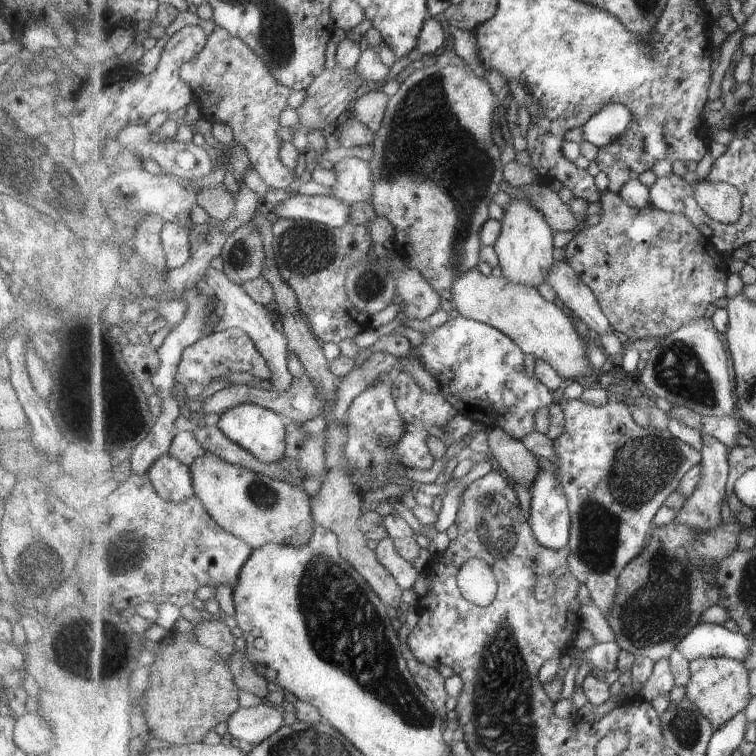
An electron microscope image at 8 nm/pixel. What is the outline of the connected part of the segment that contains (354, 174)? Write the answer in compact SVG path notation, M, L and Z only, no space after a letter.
M345 157L330 167L336 176L329 193L348 204L368 202L373 198L375 182L369 162L357 157Z

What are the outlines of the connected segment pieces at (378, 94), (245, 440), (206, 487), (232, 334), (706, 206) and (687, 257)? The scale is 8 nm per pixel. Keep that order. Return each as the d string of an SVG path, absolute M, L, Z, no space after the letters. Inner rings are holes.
M369 91L355 102L356 118L361 120L365 126L369 126L371 132L379 132L389 99L382 91Z
M253 403L237 405L219 416L218 427L243 450L251 452L259 460L273 464L286 456L288 418L277 411Z
M205 452L190 466L197 496L208 513L225 530L244 539L254 549L269 543L300 547L313 538L316 520L312 512L312 498L303 487L285 480L235 466L224 458Z
M228 328L204 335L189 348L185 348L176 374L179 386L184 390L186 400L195 400L203 389L211 384L215 378L223 378L232 372L246 372L259 379L270 380L273 376L269 368L268 359L261 354L252 336L240 328Z
M708 154L696 163L695 180L690 183L695 188L695 202L709 218L723 224L736 223L743 212L742 194L732 184L707 182L713 162L715 158Z
M608 188L603 191L600 206L599 222L574 235L565 246L565 260L593 290L611 326L624 340L665 338L679 330L679 326L703 318L711 302L727 296L730 272L726 255L685 214L661 210L655 204L649 208L633 208L619 193L612 193Z

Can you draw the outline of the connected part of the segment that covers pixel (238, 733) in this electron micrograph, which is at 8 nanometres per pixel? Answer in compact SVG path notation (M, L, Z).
M261 703L255 707L240 707L227 718L226 724L234 738L245 740L254 746L279 732L285 726L285 720L280 707Z

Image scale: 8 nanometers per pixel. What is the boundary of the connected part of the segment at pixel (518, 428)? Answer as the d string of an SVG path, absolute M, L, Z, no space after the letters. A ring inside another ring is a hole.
M459 315L449 318L441 326L424 334L423 342L414 348L417 358L436 379L439 390L459 413L487 428L499 427L515 440L522 440L536 431L535 412L540 408L553 406L553 392L535 376L528 376L525 370L525 353L509 335L495 327Z

